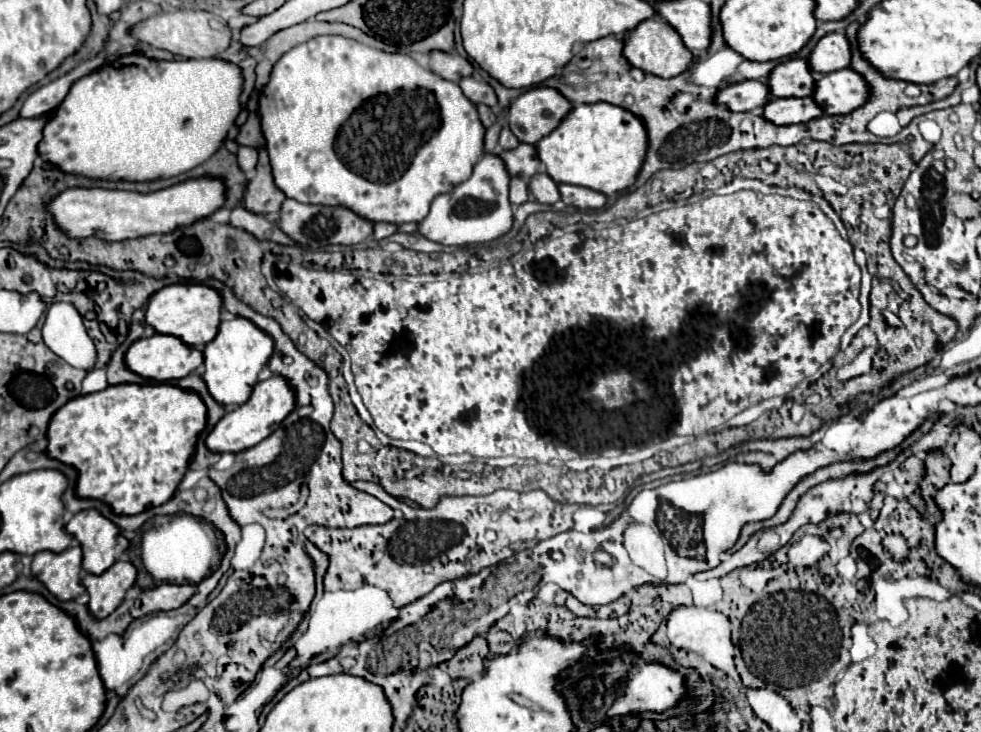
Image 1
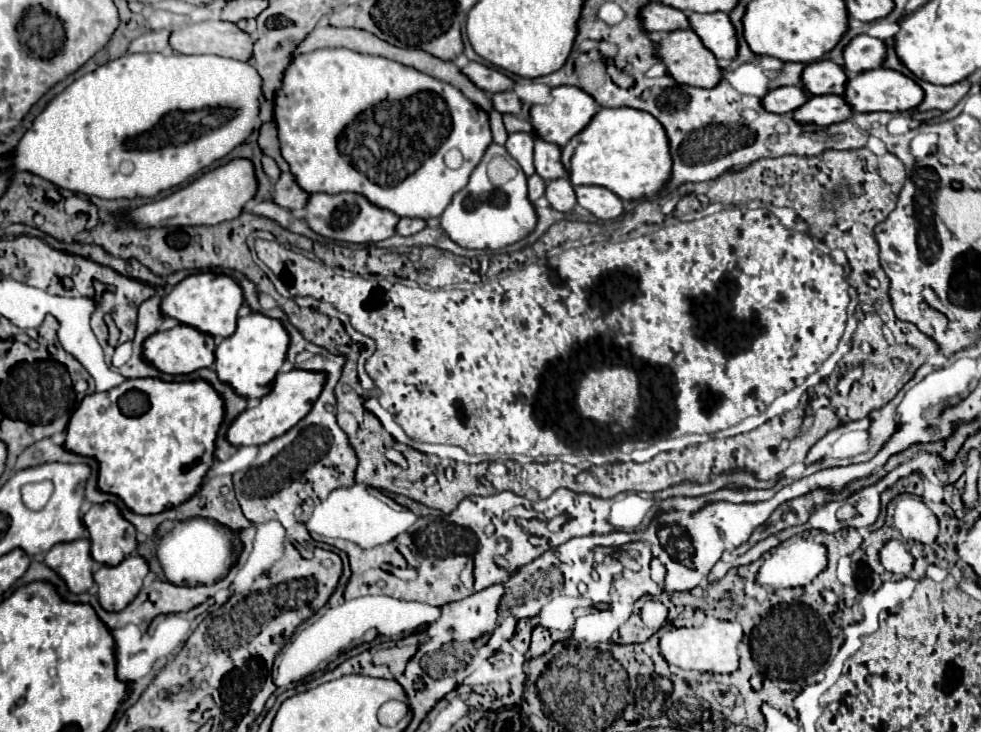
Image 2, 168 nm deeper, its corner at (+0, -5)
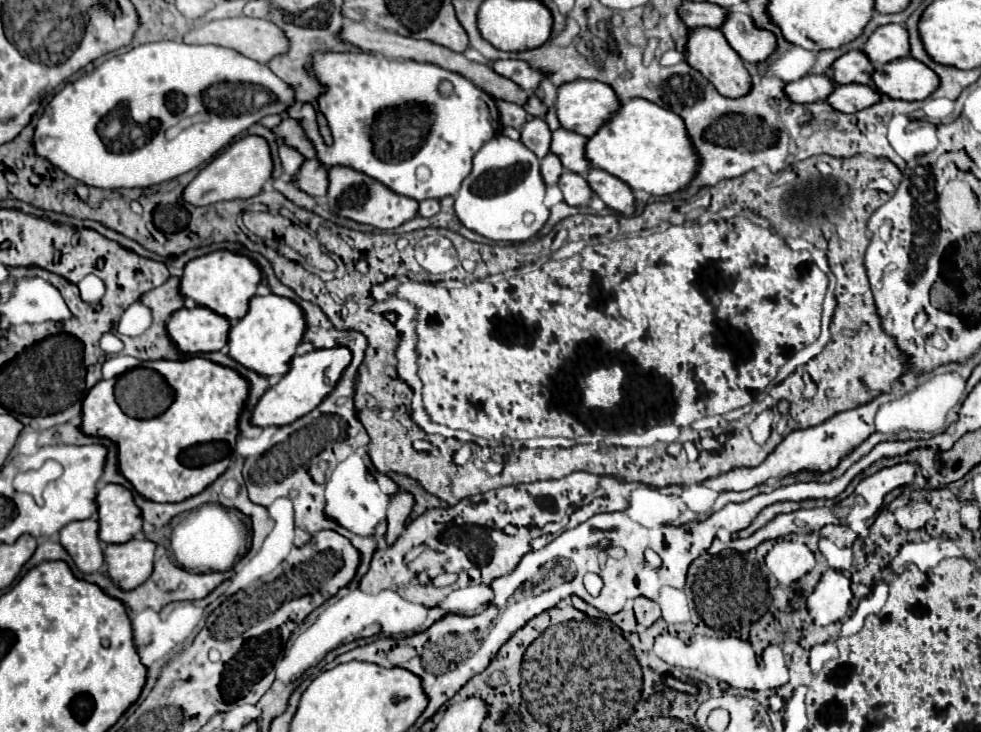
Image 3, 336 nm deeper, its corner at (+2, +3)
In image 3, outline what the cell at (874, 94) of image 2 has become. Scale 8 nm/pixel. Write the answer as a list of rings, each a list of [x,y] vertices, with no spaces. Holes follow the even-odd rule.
[[[905,56],[883,64],[883,68],[875,68],[871,74],[871,86],[887,98],[925,100],[939,86],[939,78],[925,64]]]

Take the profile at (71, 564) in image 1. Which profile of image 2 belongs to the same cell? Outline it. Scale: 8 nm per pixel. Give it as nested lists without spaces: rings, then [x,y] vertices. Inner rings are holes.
[[[89,538],[55,544],[45,554],[45,564],[53,568],[69,586],[71,592],[81,594],[93,586],[93,564]]]

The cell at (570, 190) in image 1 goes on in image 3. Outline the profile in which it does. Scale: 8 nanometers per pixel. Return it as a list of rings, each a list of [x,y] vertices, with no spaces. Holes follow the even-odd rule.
[[[591,168],[587,174],[587,184],[611,210],[625,216],[633,214],[633,208],[635,208],[633,190],[619,178],[607,174],[605,170]]]

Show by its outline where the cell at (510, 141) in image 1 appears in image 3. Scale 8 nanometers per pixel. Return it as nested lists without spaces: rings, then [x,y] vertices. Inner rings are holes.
[[[533,118],[525,122],[519,130],[521,138],[519,142],[525,144],[531,152],[535,152],[537,158],[545,158],[549,154],[549,142],[551,142],[551,130],[541,118]]]

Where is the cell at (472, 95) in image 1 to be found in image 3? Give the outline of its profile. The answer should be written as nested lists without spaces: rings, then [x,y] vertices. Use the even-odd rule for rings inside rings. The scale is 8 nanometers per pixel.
[[[531,94],[527,98],[527,102],[523,104],[523,110],[529,112],[529,114],[533,114],[533,116],[543,116],[545,114],[545,106],[543,106],[543,102],[535,94]]]

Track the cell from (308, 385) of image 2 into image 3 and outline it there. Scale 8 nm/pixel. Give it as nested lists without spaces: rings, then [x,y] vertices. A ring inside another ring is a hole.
[[[343,346],[331,348],[331,350],[313,350],[305,356],[295,356],[291,360],[289,372],[267,392],[259,398],[253,414],[251,424],[253,426],[285,426],[295,422],[297,418],[309,414],[313,408],[319,406],[319,402],[335,388],[343,368],[351,362],[351,352]]]

